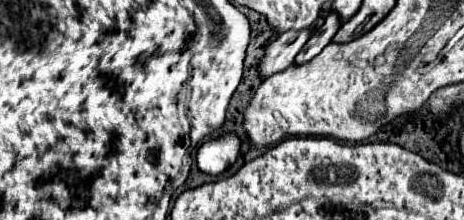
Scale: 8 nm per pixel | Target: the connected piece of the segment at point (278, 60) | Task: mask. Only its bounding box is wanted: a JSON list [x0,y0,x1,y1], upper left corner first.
[260,28,312,78]

